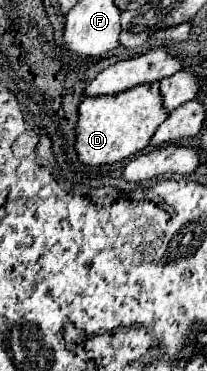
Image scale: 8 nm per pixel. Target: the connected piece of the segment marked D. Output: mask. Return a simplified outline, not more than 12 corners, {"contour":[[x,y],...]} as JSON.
{"contour":[[158,84],[78,106],[84,166],[144,150],[160,122]]}

